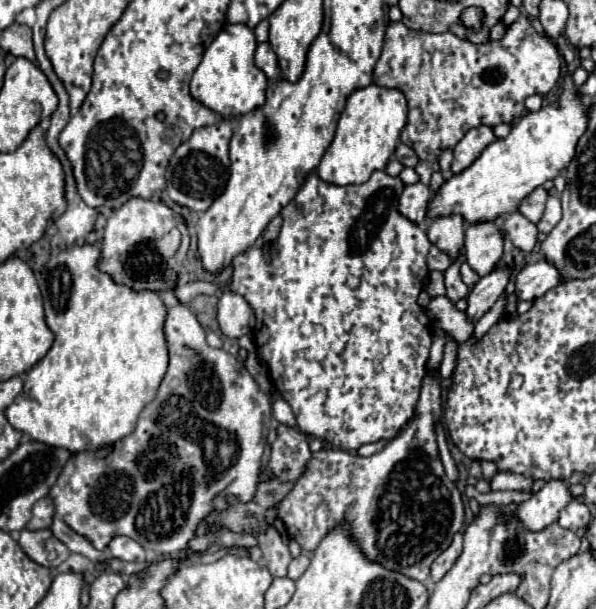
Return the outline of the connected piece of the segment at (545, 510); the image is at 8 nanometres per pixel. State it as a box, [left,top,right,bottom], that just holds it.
[515,479,573,531]

